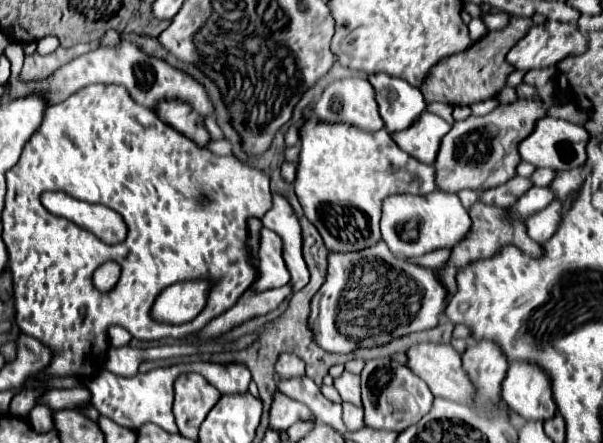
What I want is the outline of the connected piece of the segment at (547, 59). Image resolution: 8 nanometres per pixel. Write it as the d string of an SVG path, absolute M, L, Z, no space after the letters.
M545 21L543 25L535 25L529 29L529 33L509 51L507 61L515 69L531 71L531 69L543 69L543 67L557 65L561 59L569 55L581 55L585 49L587 49L587 39L575 25L561 23L561 21Z

